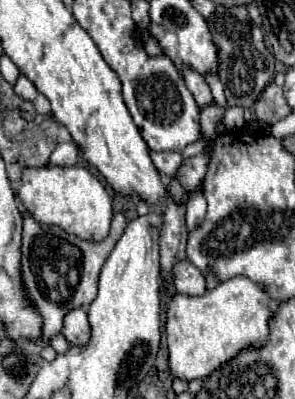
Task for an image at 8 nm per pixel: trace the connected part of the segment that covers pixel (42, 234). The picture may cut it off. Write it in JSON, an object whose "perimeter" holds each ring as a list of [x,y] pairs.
{"perimeter":[[[29,212],[23,214],[23,240],[21,240],[21,280],[25,284],[25,292],[29,302],[43,318],[41,342],[43,346],[61,332],[63,318],[69,310],[89,306],[97,296],[97,278],[99,272],[109,258],[113,246],[121,238],[127,226],[127,218],[123,212],[117,212],[111,224],[111,234],[103,242],[87,242],[73,234],[67,234],[59,226],[37,224]]]}

